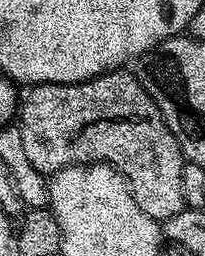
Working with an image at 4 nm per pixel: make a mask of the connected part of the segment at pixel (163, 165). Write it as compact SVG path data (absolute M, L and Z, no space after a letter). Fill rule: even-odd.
M126 71L106 72L82 84L33 85L21 101L16 127L36 170L53 174L70 164L110 164L130 183L136 206L150 220L164 222L186 208L180 190L182 148L137 75Z

